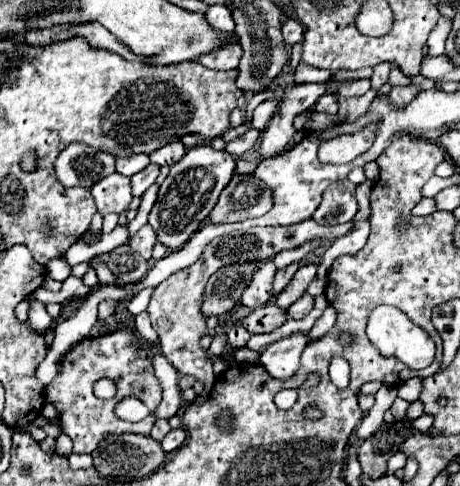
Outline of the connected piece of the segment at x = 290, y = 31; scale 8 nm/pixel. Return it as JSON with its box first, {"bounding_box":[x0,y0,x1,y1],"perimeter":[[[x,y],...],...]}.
{"bounding_box":[283,19,303,47],"perimeter":[[[287,19],[283,23],[283,39],[291,47],[303,39],[303,25],[297,19]]]}

